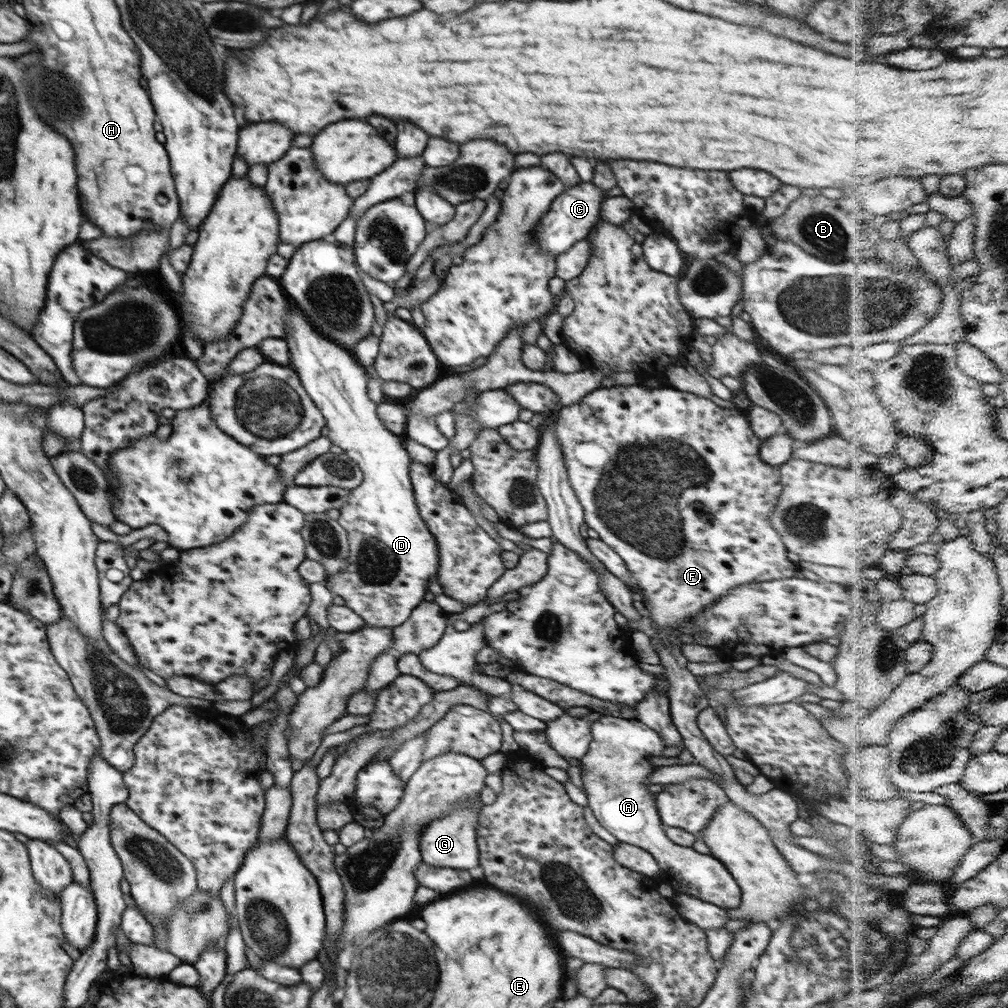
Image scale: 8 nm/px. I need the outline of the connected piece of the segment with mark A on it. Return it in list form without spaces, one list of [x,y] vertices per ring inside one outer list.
[[[602,715],[598,720],[591,722],[591,735],[589,749],[580,759],[580,768],[583,770],[581,779],[586,789],[584,792],[587,794],[588,806],[596,820],[619,841],[647,850],[658,862],[662,879],[671,883],[675,894],[687,894],[723,909],[738,908],[741,903],[741,888],[726,866],[722,865],[716,857],[698,853],[692,847],[678,846],[666,836],[665,826],[655,805],[655,794],[646,789],[651,784],[649,782],[651,770],[658,768],[652,767],[650,759],[666,758],[662,755],[662,750],[666,747],[665,742],[658,736],[657,731],[636,718],[625,719]]]

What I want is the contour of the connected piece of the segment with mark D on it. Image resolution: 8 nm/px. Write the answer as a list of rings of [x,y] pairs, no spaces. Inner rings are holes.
[[[289,298],[287,299],[289,311],[287,314],[287,331],[284,339],[290,351],[292,368],[298,373],[300,382],[305,391],[314,401],[318,410],[326,419],[328,438],[332,444],[340,446],[343,452],[356,463],[363,472],[364,481],[358,488],[350,490],[350,498],[342,506],[338,523],[348,533],[350,556],[346,558],[347,566],[340,574],[327,580],[327,586],[334,595],[342,596],[345,605],[358,614],[368,627],[381,627],[393,630],[401,626],[422,601],[428,590],[428,580],[438,574],[438,546],[434,535],[418,512],[414,498],[414,488],[411,483],[409,466],[411,456],[405,448],[403,436],[390,432],[378,418],[377,404],[370,400],[367,393],[369,376],[366,369],[357,358],[353,357],[352,350],[345,348],[324,336],[320,336],[312,326],[309,319]]]

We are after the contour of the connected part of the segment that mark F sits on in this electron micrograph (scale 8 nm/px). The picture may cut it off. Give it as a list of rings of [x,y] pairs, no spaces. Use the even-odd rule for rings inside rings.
[[[647,383],[634,385],[613,385],[609,388],[602,387],[589,392],[580,402],[565,406],[557,410],[555,433],[562,447],[566,468],[568,469],[568,480],[572,484],[572,490],[583,508],[585,524],[595,534],[599,535],[607,546],[610,546],[630,571],[631,577],[637,584],[638,592],[644,598],[646,613],[654,622],[654,630],[650,638],[660,637],[663,641],[680,641],[681,646],[690,637],[679,635],[680,628],[692,626],[694,618],[709,607],[728,590],[736,585],[748,585],[753,582],[768,582],[794,577],[799,565],[790,562],[788,551],[782,543],[782,538],[770,523],[770,516],[774,514],[774,508],[778,506],[778,498],[782,494],[783,484],[778,473],[778,468],[766,464],[759,457],[759,446],[762,439],[758,438],[749,425],[749,421],[738,408],[722,408],[710,399],[696,396],[695,394],[676,390],[670,386],[659,386],[655,389],[649,388]],[[694,502],[702,502],[706,510],[712,514],[712,520],[704,520],[698,510],[694,510]]]

